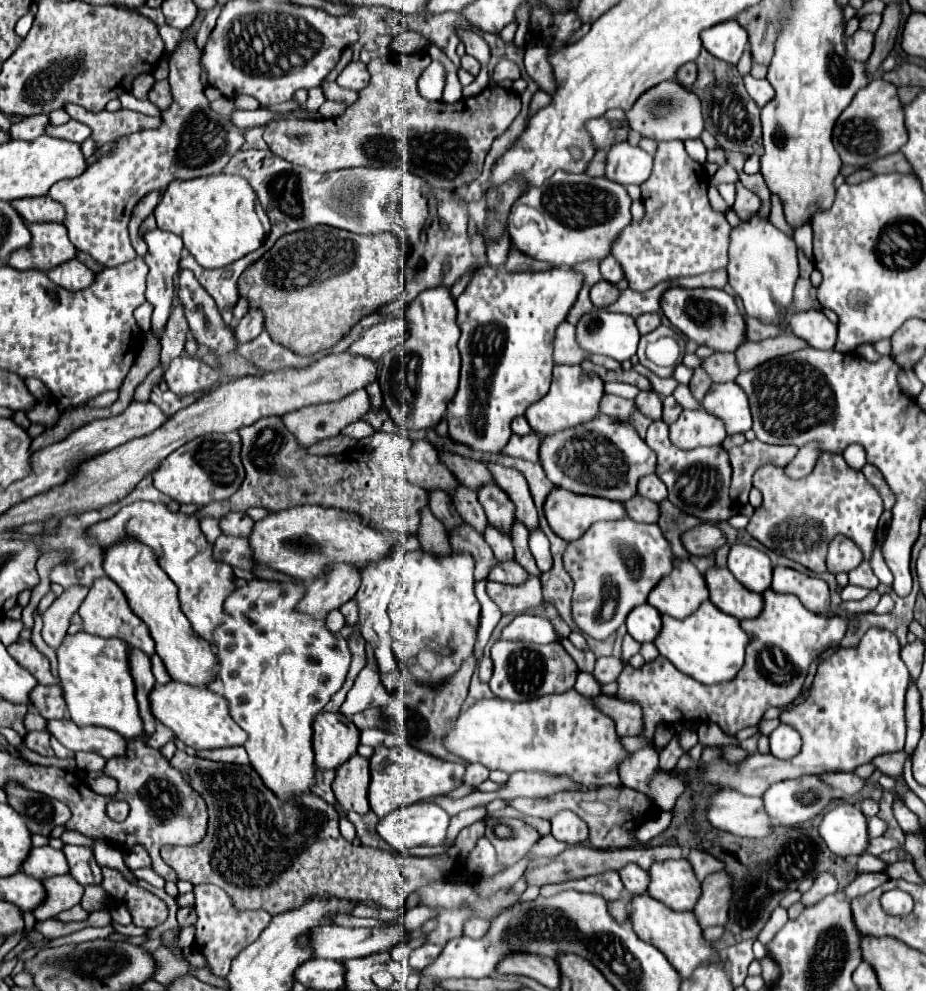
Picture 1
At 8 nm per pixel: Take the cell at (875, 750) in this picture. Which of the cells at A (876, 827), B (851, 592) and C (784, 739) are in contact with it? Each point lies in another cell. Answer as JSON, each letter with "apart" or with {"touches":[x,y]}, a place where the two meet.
{"A":"apart","B":"apart","C":{"touches":[800,744]}}

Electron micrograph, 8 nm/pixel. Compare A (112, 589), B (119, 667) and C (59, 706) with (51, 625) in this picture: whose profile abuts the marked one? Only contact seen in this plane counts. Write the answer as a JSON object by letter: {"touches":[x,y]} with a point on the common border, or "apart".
{"A":{"touches":[83,600]},"B":{"touches":[62,640]},"C":"apart"}

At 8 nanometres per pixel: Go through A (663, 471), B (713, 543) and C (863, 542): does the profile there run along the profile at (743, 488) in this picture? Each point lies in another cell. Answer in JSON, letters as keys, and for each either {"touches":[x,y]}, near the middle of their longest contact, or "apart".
{"A":{"touches":[730,480]},"B":"apart","C":{"touches":[762,465]}}

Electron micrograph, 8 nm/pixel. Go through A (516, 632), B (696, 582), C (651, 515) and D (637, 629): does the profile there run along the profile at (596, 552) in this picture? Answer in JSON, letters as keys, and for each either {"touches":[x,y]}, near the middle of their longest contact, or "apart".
{"A":"apart","B":{"touches":[662,579]},"C":{"touches":[641,522]},"D":{"touches":[632,609]}}

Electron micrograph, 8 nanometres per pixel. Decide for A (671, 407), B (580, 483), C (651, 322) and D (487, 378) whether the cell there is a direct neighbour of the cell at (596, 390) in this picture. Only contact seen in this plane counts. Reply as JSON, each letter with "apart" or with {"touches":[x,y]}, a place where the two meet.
{"A":"apart","B":{"touches":[572,426]},"C":"apart","D":{"touches":[545,394]}}

